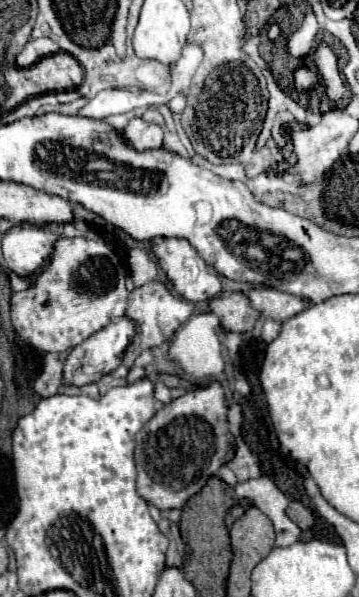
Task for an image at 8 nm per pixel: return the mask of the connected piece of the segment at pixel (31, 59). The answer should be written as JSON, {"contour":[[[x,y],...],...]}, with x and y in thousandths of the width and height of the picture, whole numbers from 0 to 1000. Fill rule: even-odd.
{"contour":[[[114,62],[114,65],[86,65],[64,85],[47,92],[47,109],[53,112],[86,112],[97,109],[109,99],[120,95],[136,95],[136,92],[153,92],[164,89],[164,75],[131,62]]]}

